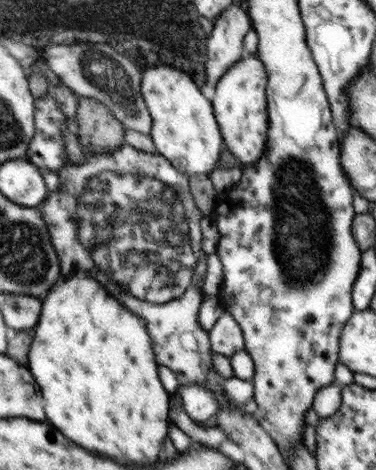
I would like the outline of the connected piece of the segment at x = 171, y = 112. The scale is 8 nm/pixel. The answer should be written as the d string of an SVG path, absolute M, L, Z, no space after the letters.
M156 65L144 71L141 93L152 119L150 136L155 143L156 153L190 178L197 173L210 175L217 167L225 145L213 105L202 95L200 85L178 69Z

